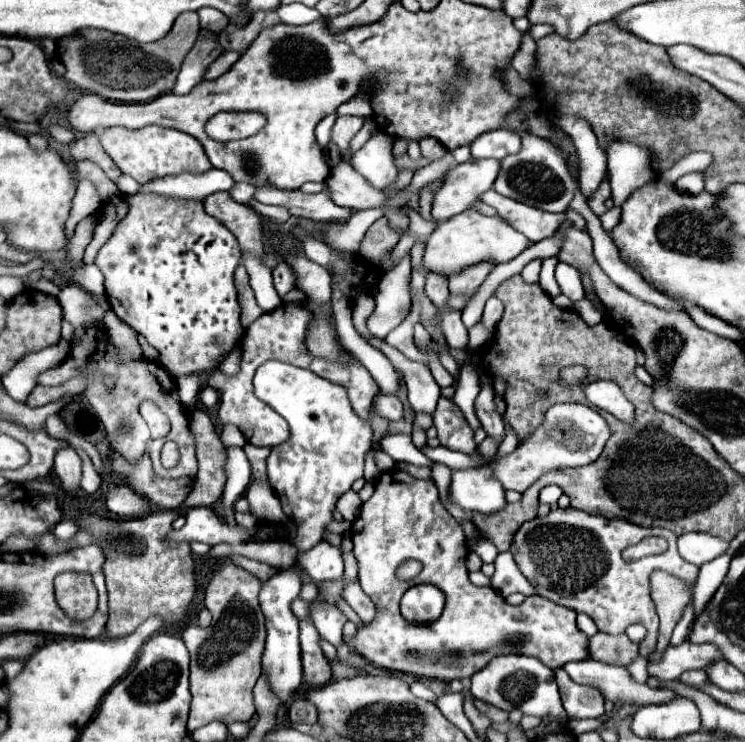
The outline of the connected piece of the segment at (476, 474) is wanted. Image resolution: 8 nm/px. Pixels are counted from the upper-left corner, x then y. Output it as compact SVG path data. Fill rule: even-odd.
M492 467L452 471L450 499L464 511L478 511L484 515L498 513L506 507L504 487L496 479Z

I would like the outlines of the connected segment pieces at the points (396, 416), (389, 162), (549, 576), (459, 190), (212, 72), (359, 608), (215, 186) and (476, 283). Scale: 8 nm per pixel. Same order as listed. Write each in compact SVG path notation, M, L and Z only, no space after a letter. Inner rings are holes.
M378 395L374 401L374 411L380 417L386 417L389 421L398 421L403 418L403 404L394 395Z
M386 133L372 135L362 149L352 155L352 167L368 179L376 189L392 185L398 177L398 169L392 157L392 139Z
M572 507L558 508L551 511L548 517L552 531L532 531L538 525L542 527L548 523L546 519L536 519L524 523L514 535L510 553L514 555L514 561L522 575L534 585L538 595L578 613L586 613L604 633L618 635L633 624L646 625L648 635L640 645L640 655L646 657L654 649L658 639L658 613L650 597L650 575L654 571L666 571L682 579L686 585L694 585L698 577L698 567L686 563L678 555L676 535L668 529L646 529L618 519L610 521L606 517L590 515ZM648 535L664 537L668 541L668 549L662 555L642 557L638 561L626 563L620 557L622 549L642 541Z
M472 159L450 169L432 199L432 217L446 221L466 209L472 209L474 203L480 201L482 193L492 189L498 169L498 159Z
M224 51L224 53L208 67L204 79L216 79L216 77L224 75L224 73L236 63L236 59L238 59L240 55L242 55L242 51Z
M354 581L350 583L344 593L342 593L344 601L356 611L356 615L364 621L364 625L370 625L374 621L374 615L376 615L376 607L372 603L372 599L362 591L362 587Z
M210 169L206 173L182 173L182 175L166 175L144 183L138 193L156 193L168 199L190 199L204 201L210 193L230 191L234 187L234 179L228 171Z
M484 261L484 263L476 263L470 265L454 275L450 275L450 291L452 293L464 293L464 295L472 295L476 293L476 289L484 283L484 279L490 275L490 271L494 269L494 261Z

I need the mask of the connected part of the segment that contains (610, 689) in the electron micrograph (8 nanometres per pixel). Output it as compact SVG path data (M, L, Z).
M594 659L588 661L576 661L576 663L566 663L564 671L570 675L570 679L574 683L580 685L590 685L590 687L598 687L598 691L602 691L606 701L612 701L614 705L634 705L634 707L646 707L646 705L656 705L656 703L668 703L676 697L674 691L670 689L652 689L648 685L636 683L632 679L632 675L626 671L626 667L616 667L616 665L606 665L606 663L598 663Z

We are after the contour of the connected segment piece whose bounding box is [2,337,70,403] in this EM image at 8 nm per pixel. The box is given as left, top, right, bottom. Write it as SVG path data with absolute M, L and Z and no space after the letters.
M62 337L56 345L46 347L38 353L30 353L24 359L20 359L4 377L2 377L2 385L8 391L8 395L16 401L26 401L26 397L30 395L30 391L36 387L34 379L38 373L46 371L48 367L58 365L70 351L70 343Z

